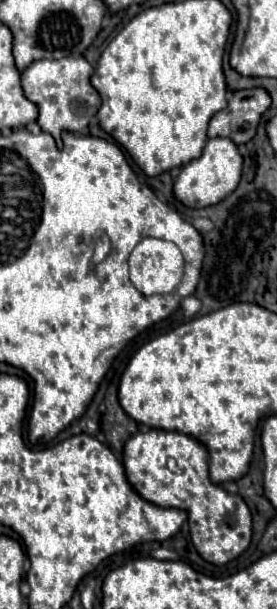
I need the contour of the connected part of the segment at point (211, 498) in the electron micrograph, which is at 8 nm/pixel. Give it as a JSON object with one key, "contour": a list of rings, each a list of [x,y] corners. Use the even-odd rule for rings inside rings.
{"contour":[[[149,429],[135,433],[123,449],[125,473],[135,491],[159,505],[177,507],[189,513],[189,533],[199,555],[215,565],[225,565],[239,557],[251,543],[251,511],[241,495],[227,493],[221,485],[209,479],[209,451],[191,435],[179,431]],[[173,457],[179,463],[181,473],[167,469],[167,459]]]}

